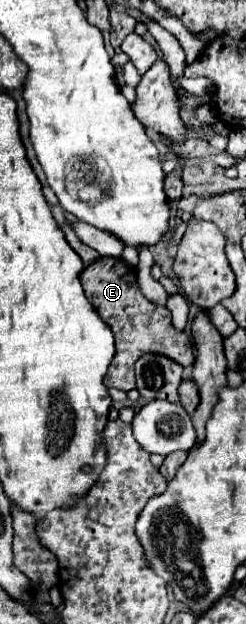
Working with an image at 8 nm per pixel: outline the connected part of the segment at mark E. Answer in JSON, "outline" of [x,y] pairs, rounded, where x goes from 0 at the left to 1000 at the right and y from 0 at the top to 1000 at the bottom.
{"outline":[[[402,412],[370,425],[354,425],[329,441],[329,457],[346,463],[354,479],[402,502],[402,508],[451,524],[467,537],[467,575],[427,601],[427,617],[467,620],[492,627],[533,627],[549,623],[549,598],[541,585],[573,569],[598,566],[638,566],[671,569],[695,579],[728,582],[736,588],[785,585],[785,556],[776,546],[752,534],[711,530],[695,521],[695,502],[679,492],[630,489],[606,479],[581,476],[557,457],[557,441],[549,431],[500,421],[492,415],[443,415],[443,412]]]}

